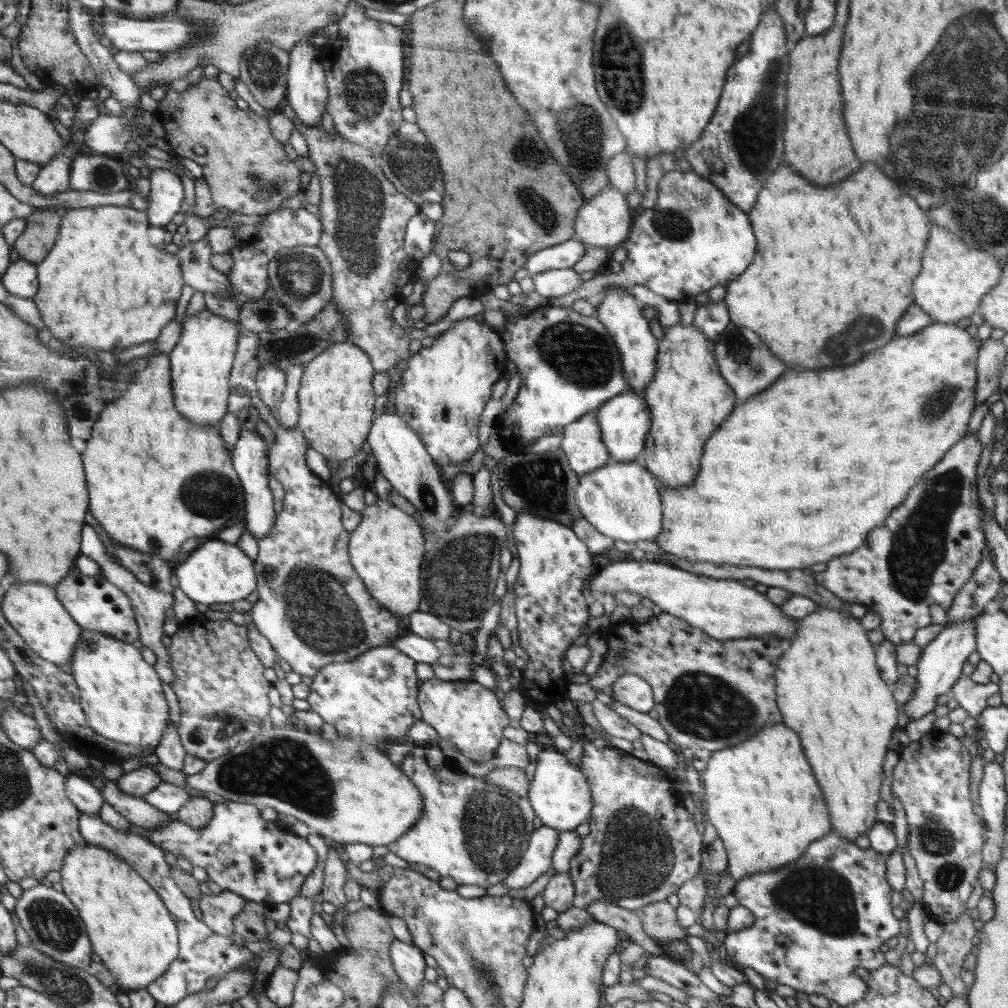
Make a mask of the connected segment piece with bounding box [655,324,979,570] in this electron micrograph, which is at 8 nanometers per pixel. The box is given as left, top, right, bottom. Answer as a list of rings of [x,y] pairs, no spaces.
[[[930,324],[915,334],[888,342],[884,348],[870,352],[854,366],[822,372],[782,374],[782,378],[778,378],[778,382],[770,390],[750,398],[750,402],[736,403],[730,416],[718,430],[712,432],[712,437],[704,443],[700,470],[693,482],[678,488],[669,488],[658,482],[666,518],[661,534],[655,539],[656,543],[662,550],[694,562],[728,562],[734,566],[757,566],[770,570],[804,569],[813,564],[826,563],[860,548],[869,530],[882,526],[885,518],[906,500],[910,489],[940,462],[952,446],[967,436],[968,422],[975,408],[978,352],[978,342],[966,329],[955,324]]]

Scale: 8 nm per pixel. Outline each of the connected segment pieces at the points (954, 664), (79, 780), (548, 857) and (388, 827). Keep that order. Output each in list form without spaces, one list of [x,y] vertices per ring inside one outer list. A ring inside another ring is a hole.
[[[972,617],[964,622],[954,621],[952,624],[947,624],[937,637],[922,649],[917,664],[918,674],[915,677],[917,687],[912,698],[900,706],[900,709],[902,707],[906,710],[910,722],[930,714],[939,704],[940,696],[950,694],[951,688],[962,677],[961,672],[968,656],[976,650],[975,619]]]
[[[71,770],[66,775],[65,790],[80,813],[98,816],[100,806],[105,804],[100,791],[92,786],[90,781],[81,777],[78,771]]]
[[[538,828],[533,838],[529,839],[529,849],[525,851],[521,863],[500,882],[500,886],[516,890],[530,886],[539,876],[552,868],[553,856],[560,838],[561,832],[554,828]]]
[[[293,719],[287,722],[284,727],[275,728],[269,725],[268,728],[262,731],[262,734],[258,734],[257,737],[254,737],[252,742],[237,746],[237,748],[230,750],[229,753],[224,754],[222,757],[207,762],[206,766],[200,772],[186,775],[186,785],[190,788],[197,788],[200,791],[205,791],[206,793],[216,793],[229,802],[257,805],[260,811],[264,809],[263,807],[272,808],[276,813],[283,813],[286,815],[291,821],[303,822],[312,832],[334,840],[337,846],[353,842],[363,842],[363,844],[368,844],[372,847],[381,845],[388,846],[400,839],[402,835],[408,833],[408,831],[420,821],[420,815],[422,815],[422,795],[418,792],[418,786],[414,786],[414,783],[410,782],[410,778],[407,778],[407,774],[401,767],[397,767],[392,763],[377,746],[367,741],[360,742],[352,738],[340,738],[336,741],[329,741],[324,738],[320,739],[314,735],[314,732],[304,730],[304,728],[295,723]]]

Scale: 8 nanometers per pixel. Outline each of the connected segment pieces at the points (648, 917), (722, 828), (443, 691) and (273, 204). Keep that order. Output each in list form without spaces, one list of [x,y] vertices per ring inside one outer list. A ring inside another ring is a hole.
[[[666,899],[651,902],[642,908],[641,924],[650,939],[659,945],[665,940],[681,940],[686,937],[686,930],[677,920],[676,910]]]
[[[782,722],[778,724],[767,724],[760,732],[752,736],[752,738],[749,738],[746,742],[742,742],[742,746],[737,744],[730,748],[713,751],[707,762],[706,769],[700,774],[702,777],[700,780],[704,785],[704,790],[702,790],[702,796],[700,796],[699,801],[703,807],[705,820],[709,821],[710,824],[714,826],[718,837],[723,842],[727,859],[730,861],[727,864],[727,871],[736,881],[741,880],[741,878],[745,876],[750,876],[751,874],[770,873],[770,871],[776,871],[780,869],[780,867],[788,865],[788,863],[792,864],[792,862],[798,861],[798,858],[802,857],[802,854],[812,845],[812,842],[832,832],[830,816],[828,816],[828,810],[826,810],[826,804],[824,804],[824,795],[822,795],[818,784],[816,784],[816,778],[812,776],[812,770],[810,770],[808,760],[804,758],[804,752],[802,752],[802,746],[800,746],[800,738],[792,732],[791,728],[788,728]]]
[[[434,677],[423,681],[418,702],[422,709],[422,720],[430,724],[442,740],[452,742],[465,757],[481,765],[495,757],[502,740],[502,730],[508,726],[508,716],[492,689],[474,680],[443,681]]]
[[[201,78],[199,83],[194,86],[189,85],[182,92],[168,87],[164,98],[158,100],[156,117],[166,130],[166,140],[170,142],[174,152],[184,158],[194,160],[202,168],[203,177],[210,187],[211,197],[216,205],[220,205],[228,211],[231,210],[231,212],[262,216],[264,213],[278,209],[284,200],[288,200],[302,191],[302,169],[288,159],[283,142],[274,138],[269,126],[269,119],[260,117],[250,109],[248,112],[240,110],[240,107],[236,106],[236,101],[228,96],[228,92],[222,88],[217,79]],[[250,174],[252,176],[255,174],[258,181],[252,181],[249,177]],[[269,184],[277,184],[277,188],[279,188],[277,193],[269,199],[257,201],[255,194],[265,190],[265,186],[269,186]]]

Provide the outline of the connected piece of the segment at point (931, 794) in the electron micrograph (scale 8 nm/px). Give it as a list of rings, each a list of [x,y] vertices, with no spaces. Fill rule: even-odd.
[[[932,730],[920,740],[910,741],[899,753],[898,763],[892,772],[892,796],[904,806],[908,822],[907,848],[916,862],[918,874],[923,880],[923,901],[931,921],[946,925],[966,912],[966,901],[978,884],[978,872],[983,866],[981,851],[987,843],[987,826],[982,816],[975,813],[970,793],[971,755],[958,737],[948,731]]]

